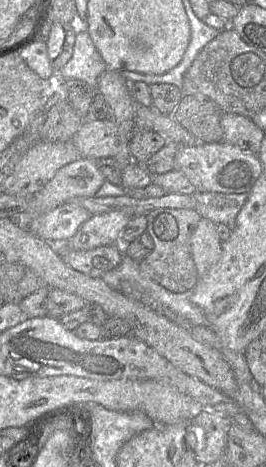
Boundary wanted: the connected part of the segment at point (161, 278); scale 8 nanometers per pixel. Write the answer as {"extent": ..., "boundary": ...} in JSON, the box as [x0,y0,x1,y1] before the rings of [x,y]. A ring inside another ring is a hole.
{"extent":[138,208,201,293],"boundary":[[[157,208],[146,215],[147,230],[153,240],[152,251],[138,261],[141,272],[167,290],[181,293],[192,290],[198,280],[190,251],[190,237],[201,216],[195,209]]]}

